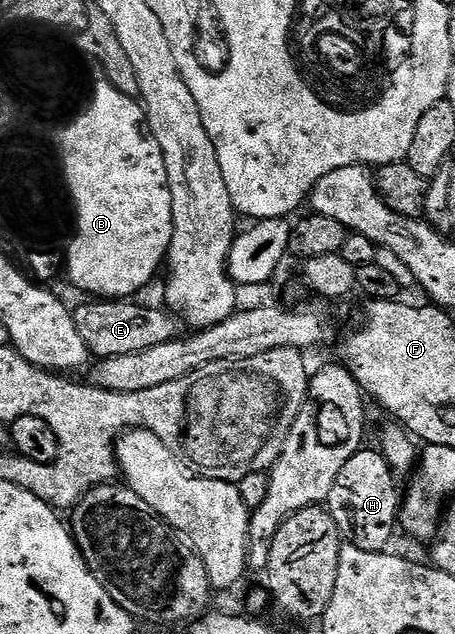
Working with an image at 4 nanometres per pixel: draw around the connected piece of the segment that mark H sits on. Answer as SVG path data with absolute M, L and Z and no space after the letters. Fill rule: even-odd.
M363 449L348 457L348 465L340 469L328 500L330 516L336 521L345 542L369 551L386 551L389 548L394 530L397 532L400 527L400 491L398 495L397 482L399 480L394 469L381 450Z

